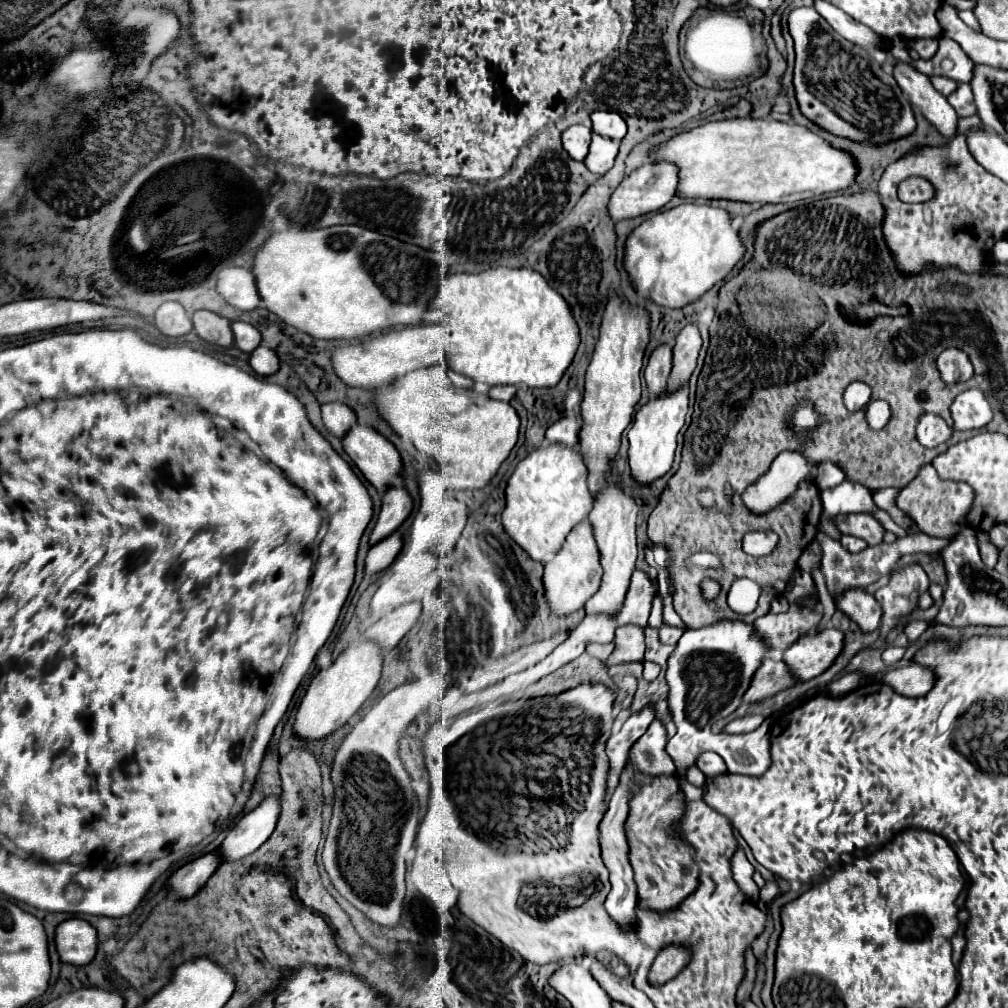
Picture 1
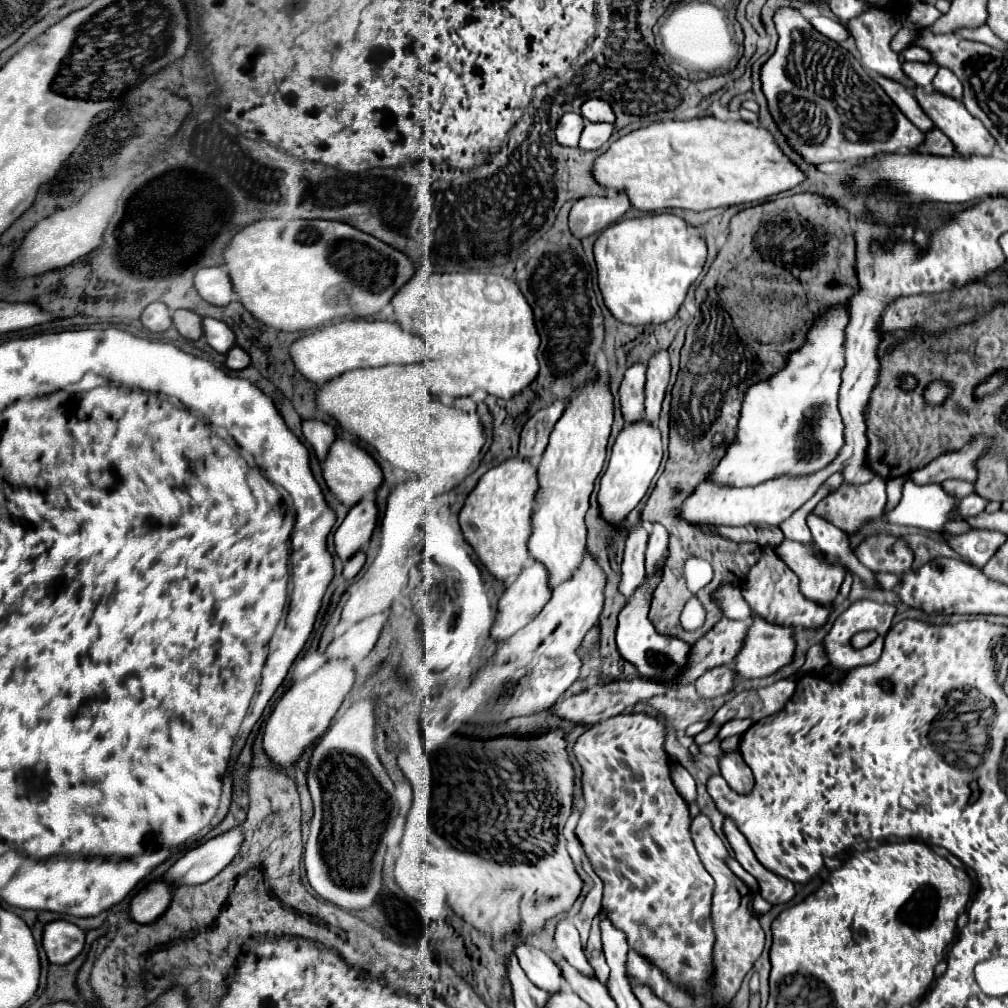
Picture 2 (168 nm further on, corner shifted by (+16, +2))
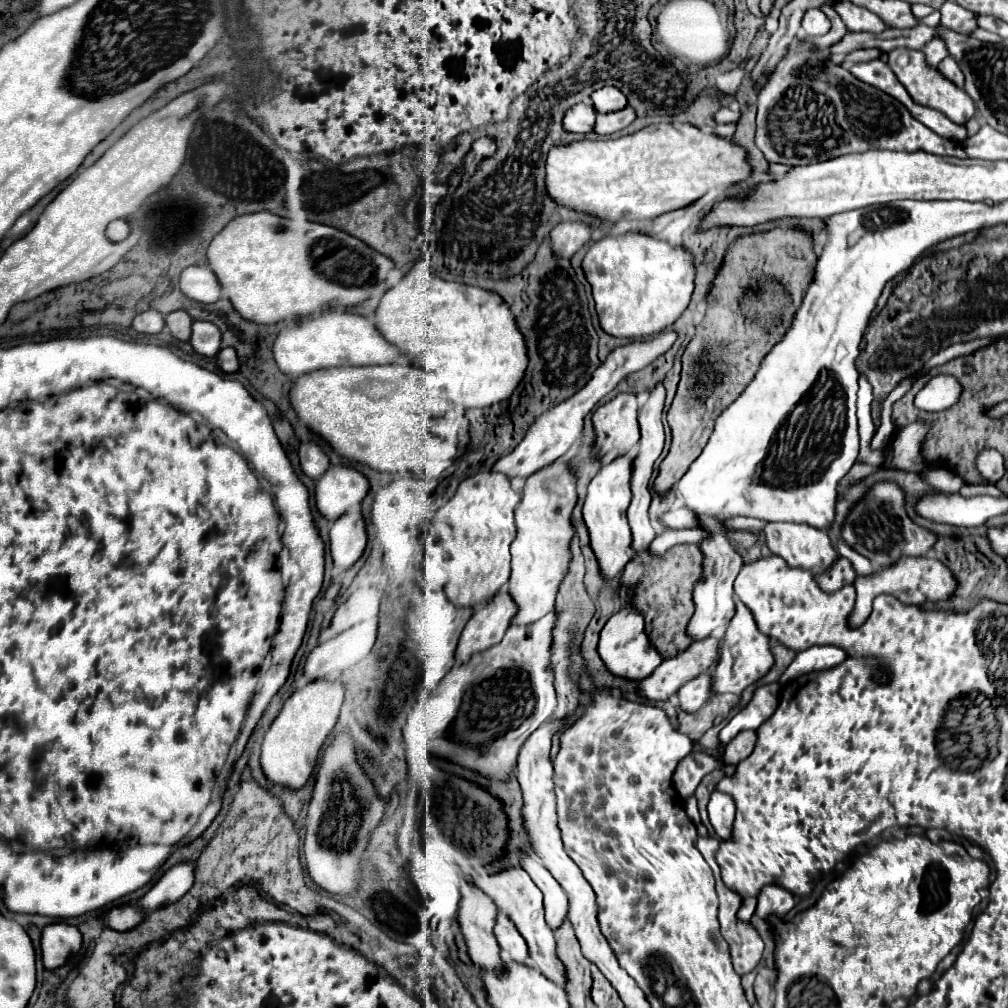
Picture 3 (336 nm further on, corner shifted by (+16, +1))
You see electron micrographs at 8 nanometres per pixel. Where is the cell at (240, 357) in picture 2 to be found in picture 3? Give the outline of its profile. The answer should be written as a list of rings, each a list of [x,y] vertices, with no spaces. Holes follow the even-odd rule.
[[[222,348],[216,356],[218,360],[218,368],[222,372],[236,372],[238,370],[238,356],[236,356],[236,350],[234,348]]]

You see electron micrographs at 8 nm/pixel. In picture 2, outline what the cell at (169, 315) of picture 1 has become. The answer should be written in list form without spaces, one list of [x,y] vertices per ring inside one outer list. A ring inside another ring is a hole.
[[[150,303],[144,311],[142,311],[142,317],[140,317],[142,325],[146,329],[150,329],[152,333],[164,333],[170,325],[172,325],[172,317],[170,317],[170,311],[164,303]]]

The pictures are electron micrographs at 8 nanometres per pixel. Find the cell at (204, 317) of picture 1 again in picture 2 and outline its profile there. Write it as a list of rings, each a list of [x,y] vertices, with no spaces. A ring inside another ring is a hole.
[[[178,309],[174,311],[172,315],[174,319],[174,325],[178,329],[178,333],[190,341],[196,341],[204,335],[202,331],[202,317],[196,315],[194,311],[188,311],[188,309]]]

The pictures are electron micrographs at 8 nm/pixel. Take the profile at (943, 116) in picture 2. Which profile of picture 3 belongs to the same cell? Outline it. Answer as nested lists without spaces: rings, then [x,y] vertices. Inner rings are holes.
[[[894,48],[888,52],[888,66],[892,68],[892,72],[896,74],[896,78],[904,84],[904,88],[908,90],[908,94],[912,96],[912,100],[916,104],[924,104],[928,108],[940,110],[944,112],[950,120],[956,120],[956,124],[966,124],[974,112],[976,106],[972,102],[972,98],[958,88],[954,82],[950,82],[938,68],[930,66],[926,62],[926,54],[924,50],[912,50],[912,48]]]

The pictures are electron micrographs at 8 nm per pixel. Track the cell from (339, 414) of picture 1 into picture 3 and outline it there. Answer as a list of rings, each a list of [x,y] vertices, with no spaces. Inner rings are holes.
[[[300,444],[298,456],[300,456],[302,472],[312,480],[318,480],[330,466],[328,456],[316,444]]]

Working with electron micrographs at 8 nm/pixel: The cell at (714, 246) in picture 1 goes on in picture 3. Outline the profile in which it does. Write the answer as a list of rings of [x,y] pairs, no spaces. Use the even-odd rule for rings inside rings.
[[[640,232],[598,240],[586,252],[582,270],[592,286],[600,328],[614,338],[644,338],[662,332],[684,312],[694,290],[692,254]]]

